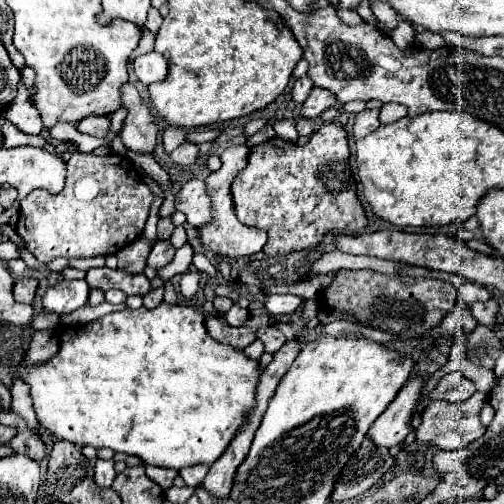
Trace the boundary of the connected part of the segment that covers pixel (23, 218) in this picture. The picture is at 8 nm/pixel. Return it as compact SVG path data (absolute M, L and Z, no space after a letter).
M75 143L69 147L71 157L63 191L53 195L35 189L21 199L17 233L41 263L49 263L55 257L97 257L121 251L141 235L155 199L149 185L139 177L137 167L125 155L97 157L81 153Z

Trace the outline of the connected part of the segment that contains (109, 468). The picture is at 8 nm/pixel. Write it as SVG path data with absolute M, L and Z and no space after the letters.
M97 459L97 463L95 463L95 483L103 489L109 489L115 481L113 463L115 461L105 461L105 459Z

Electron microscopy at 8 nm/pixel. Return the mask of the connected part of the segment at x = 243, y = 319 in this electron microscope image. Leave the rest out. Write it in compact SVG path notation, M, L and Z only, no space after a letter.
M233 305L233 307L225 313L227 323L231 323L233 327L243 327L243 323L247 323L247 317L249 317L249 311L247 311L247 309L239 309L237 305Z

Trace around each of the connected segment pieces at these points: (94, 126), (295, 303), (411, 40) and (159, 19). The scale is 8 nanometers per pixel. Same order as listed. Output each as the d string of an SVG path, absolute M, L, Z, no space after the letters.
M89 115L87 119L81 119L77 123L77 129L81 133L93 135L93 137L105 137L109 131L109 117L105 115Z
M267 295L263 305L269 315L291 315L301 305L301 299L297 295Z
M403 20L398 22L390 37L400 50L405 51L415 44L415 33L415 27Z
M151 7L144 27L156 35L162 23L163 23L163 17L159 13L158 9Z

